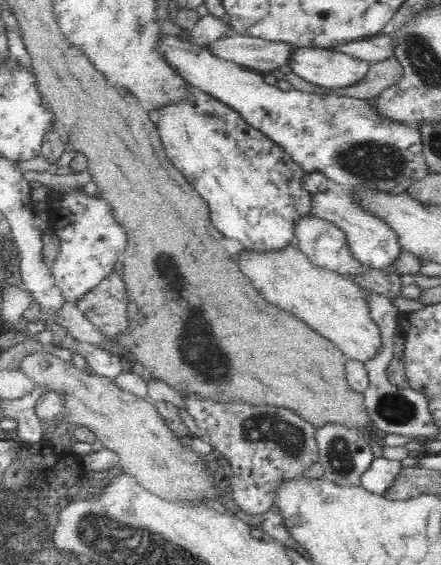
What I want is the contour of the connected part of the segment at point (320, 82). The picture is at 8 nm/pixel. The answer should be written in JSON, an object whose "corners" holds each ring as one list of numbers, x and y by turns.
{"corners":[[297,47,289,60,289,66,293,73,326,90,349,88,361,82,370,68,368,61,331,48,311,47]]}

